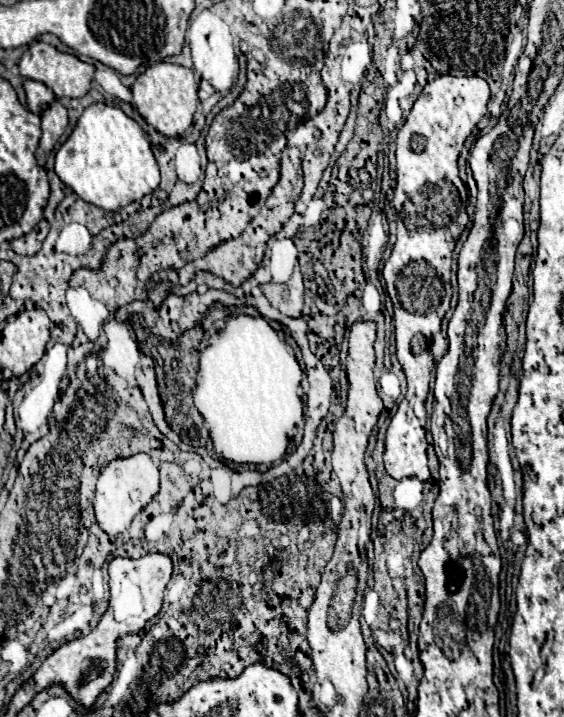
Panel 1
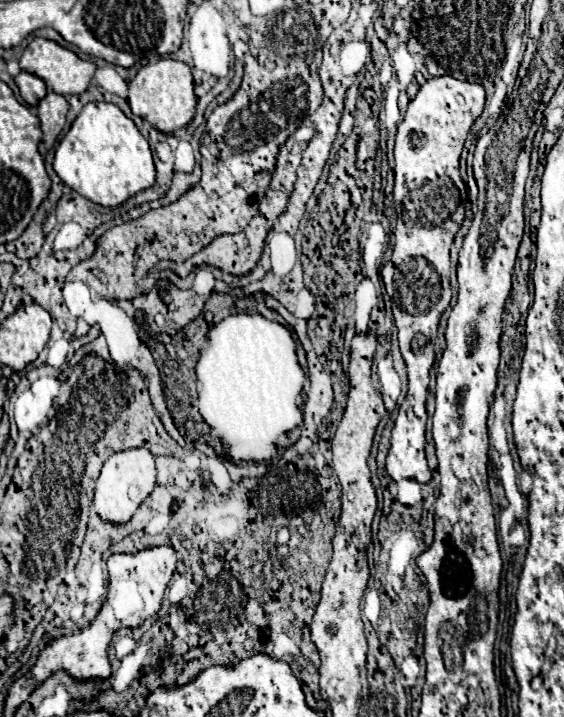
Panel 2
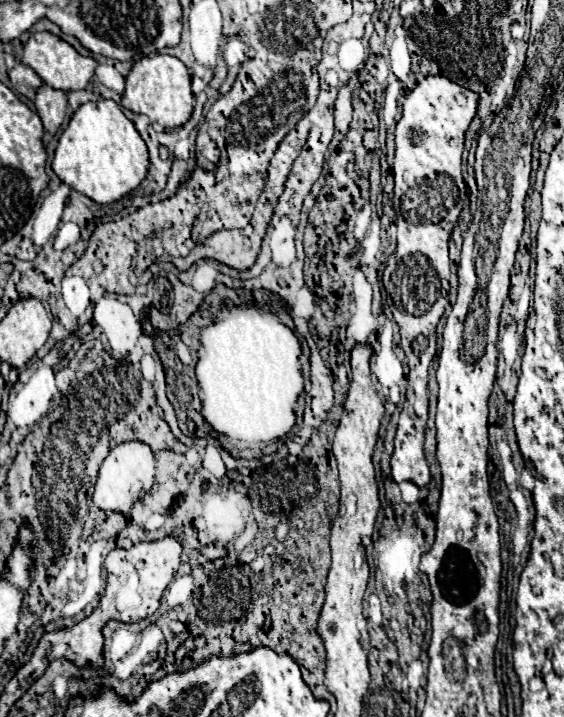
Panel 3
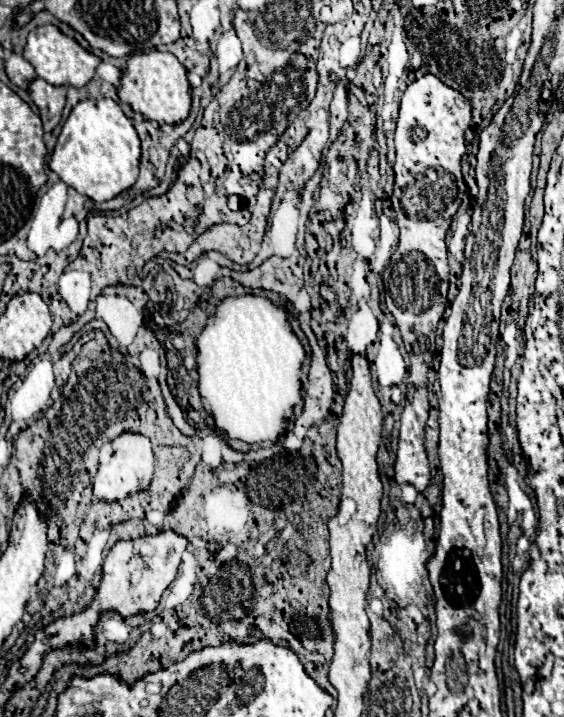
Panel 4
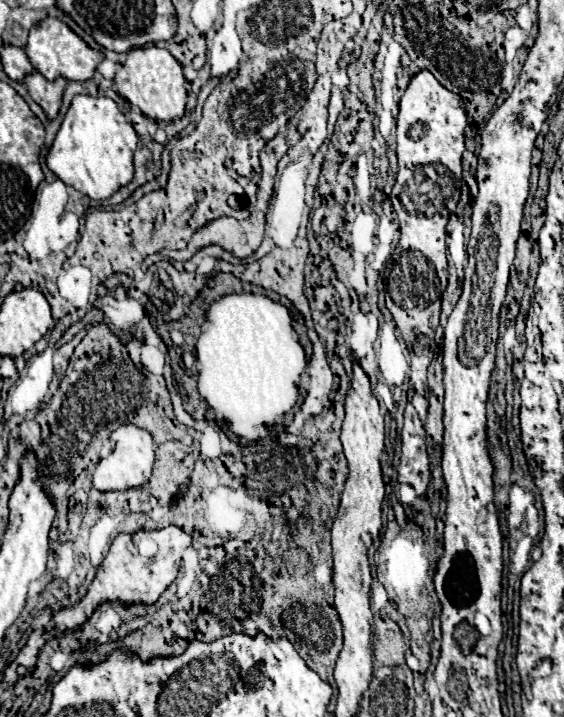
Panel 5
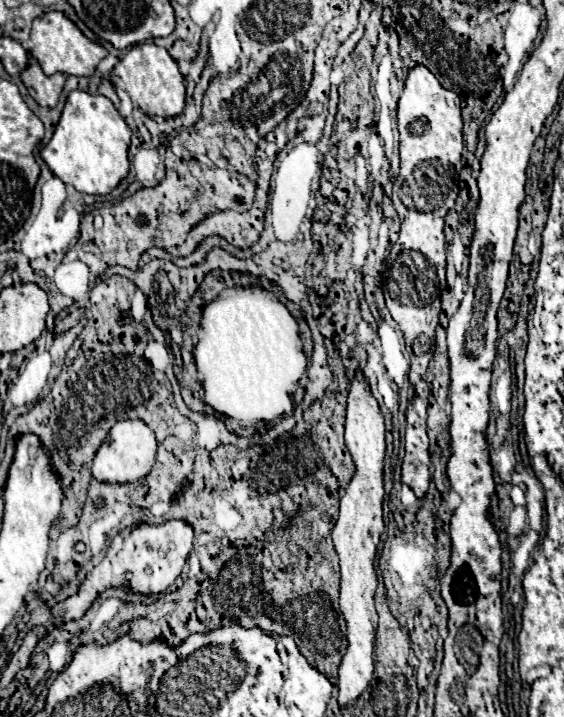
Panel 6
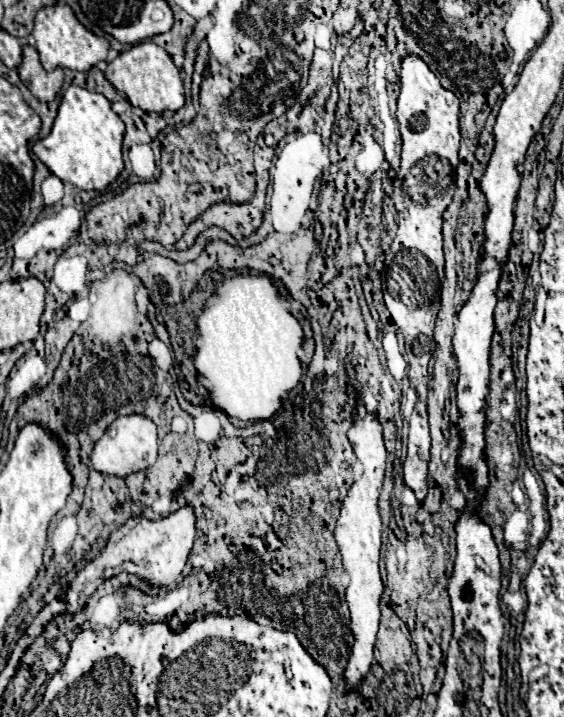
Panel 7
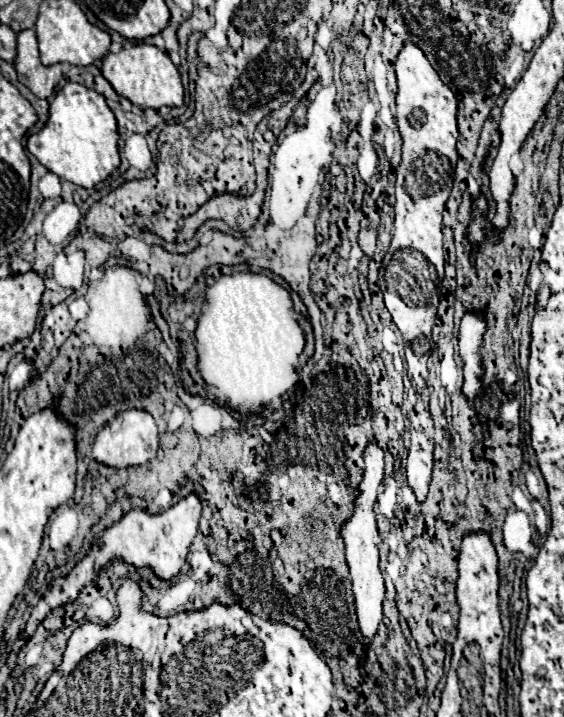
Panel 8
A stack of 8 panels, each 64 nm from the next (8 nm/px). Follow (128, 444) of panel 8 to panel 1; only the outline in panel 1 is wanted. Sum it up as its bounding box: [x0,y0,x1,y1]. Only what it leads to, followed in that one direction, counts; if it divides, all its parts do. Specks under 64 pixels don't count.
[94,452,160,534]

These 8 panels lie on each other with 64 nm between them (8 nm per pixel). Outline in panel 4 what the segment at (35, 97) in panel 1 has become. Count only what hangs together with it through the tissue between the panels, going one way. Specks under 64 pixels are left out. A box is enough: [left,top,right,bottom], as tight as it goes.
[6,52,36,90]

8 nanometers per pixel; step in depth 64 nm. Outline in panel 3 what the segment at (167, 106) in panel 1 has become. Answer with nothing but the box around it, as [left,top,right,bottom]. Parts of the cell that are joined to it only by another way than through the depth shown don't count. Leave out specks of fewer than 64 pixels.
[122,54,194,128]

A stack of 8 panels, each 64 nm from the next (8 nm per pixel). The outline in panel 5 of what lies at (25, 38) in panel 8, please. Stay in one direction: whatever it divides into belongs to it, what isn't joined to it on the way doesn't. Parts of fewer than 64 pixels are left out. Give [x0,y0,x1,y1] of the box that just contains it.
[24,70,66,118]

